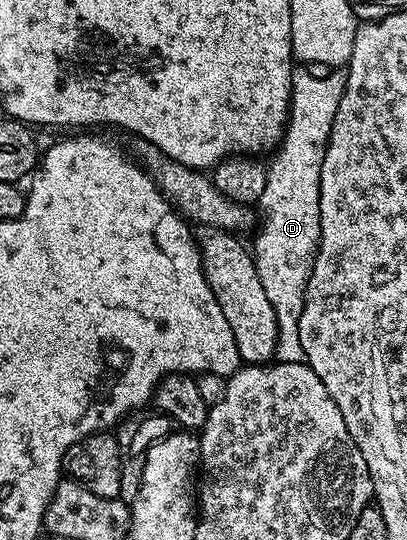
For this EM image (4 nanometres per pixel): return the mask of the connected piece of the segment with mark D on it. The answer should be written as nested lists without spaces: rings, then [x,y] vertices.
[[[303,65],[292,70],[287,126],[283,128],[283,137],[277,150],[270,156],[272,159],[266,168],[264,193],[257,204],[258,210],[263,210],[264,215],[261,215],[261,222],[254,232],[253,256],[257,277],[261,279],[261,287],[265,289],[279,326],[274,358],[280,363],[304,362],[299,317],[307,276],[311,274],[311,264],[321,233],[321,161],[325,157],[327,138],[333,129],[333,117],[337,117],[337,105],[343,96],[344,78],[344,72],[339,69],[333,69],[329,77],[322,79],[311,77]]]

